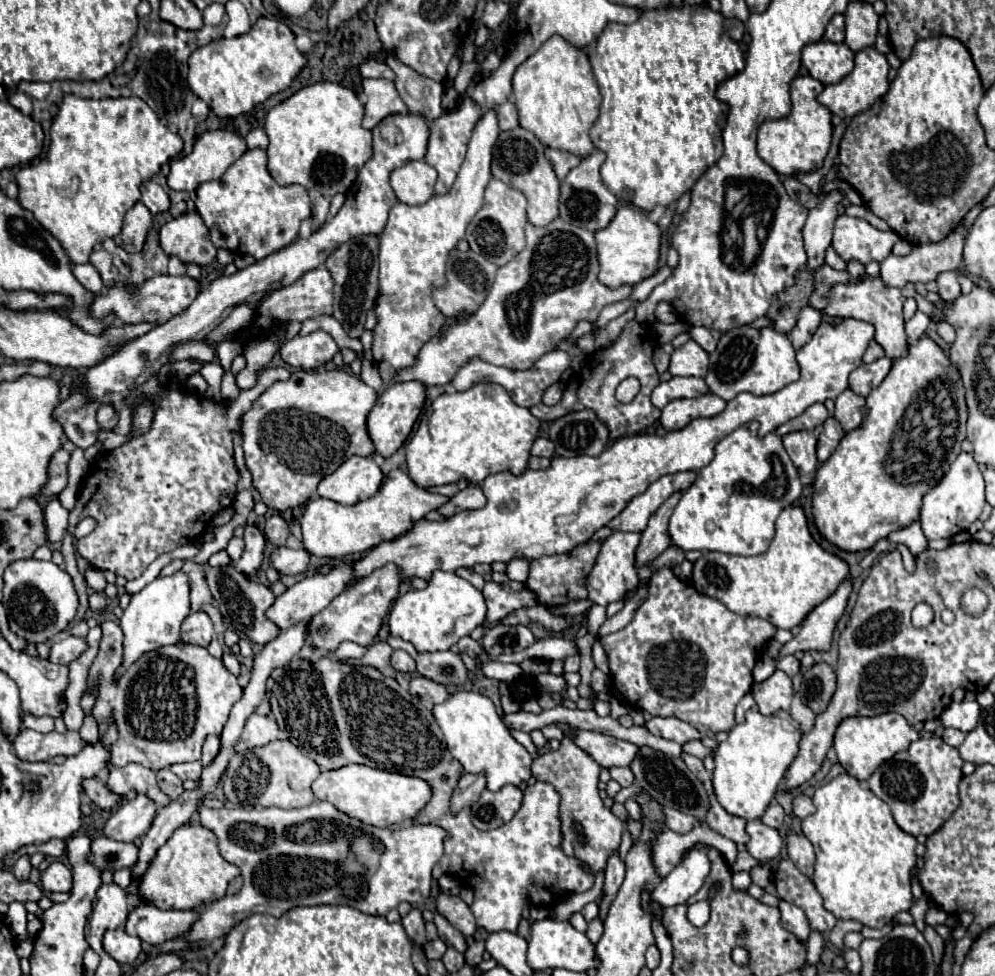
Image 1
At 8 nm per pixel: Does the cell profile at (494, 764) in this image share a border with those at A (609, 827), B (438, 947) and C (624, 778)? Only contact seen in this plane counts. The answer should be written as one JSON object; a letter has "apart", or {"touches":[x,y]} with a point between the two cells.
{"A":{"touches":[530,768]},"B":"apart","C":"apart"}

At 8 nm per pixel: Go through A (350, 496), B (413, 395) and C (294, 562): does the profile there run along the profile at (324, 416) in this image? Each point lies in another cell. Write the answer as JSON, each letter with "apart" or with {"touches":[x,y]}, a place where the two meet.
{"A":{"touches":[339,466]},"B":{"touches":[367,427]},"C":"apart"}

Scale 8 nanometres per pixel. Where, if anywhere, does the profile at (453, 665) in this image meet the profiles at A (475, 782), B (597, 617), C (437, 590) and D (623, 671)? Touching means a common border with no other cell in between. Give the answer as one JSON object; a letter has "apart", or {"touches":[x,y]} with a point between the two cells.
{"A":"apart","B":"apart","C":{"touches":[415,647]},"D":"apart"}

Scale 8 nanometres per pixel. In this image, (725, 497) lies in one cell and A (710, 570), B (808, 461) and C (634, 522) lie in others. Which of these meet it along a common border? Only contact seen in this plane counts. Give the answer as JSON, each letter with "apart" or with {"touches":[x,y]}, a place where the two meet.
{"A":{"touches":[759,553]},"B":{"touches":[791,458]},"C":{"touches":[691,483]}}

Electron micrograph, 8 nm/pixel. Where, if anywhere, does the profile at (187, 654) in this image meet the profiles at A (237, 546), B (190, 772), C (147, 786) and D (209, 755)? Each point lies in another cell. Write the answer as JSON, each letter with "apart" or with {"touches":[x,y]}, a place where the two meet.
{"A":"apart","B":{"touches":[184,762]},"C":{"touches":[135,762]},"D":{"touches":[204,742]}}

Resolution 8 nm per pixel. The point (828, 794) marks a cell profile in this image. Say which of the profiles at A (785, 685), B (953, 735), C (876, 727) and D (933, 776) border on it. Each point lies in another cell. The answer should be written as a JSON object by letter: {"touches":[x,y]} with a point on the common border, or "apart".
{"A":"apart","B":"apart","C":{"touches":[854,777]},"D":{"touches":[890,809]}}

